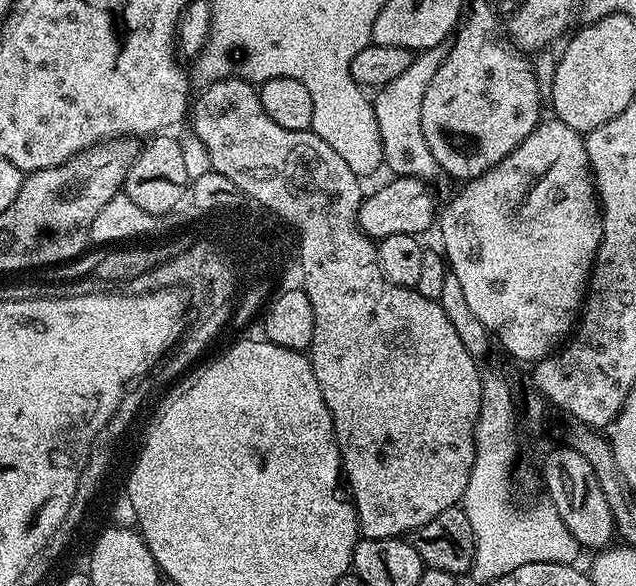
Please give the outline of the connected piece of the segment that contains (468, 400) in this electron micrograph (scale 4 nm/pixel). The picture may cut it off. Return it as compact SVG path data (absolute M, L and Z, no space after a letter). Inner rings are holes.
M225 78L219 79L216 82L204 85L199 91L200 94L194 95L193 101L189 106L189 123L191 122L190 133L204 145L206 152L209 154L211 161L211 169L216 170L221 176L225 176L225 180L233 180L233 184L238 188L240 195L252 198L255 202L260 202L267 210L272 210L277 217L283 222L288 222L293 229L299 233L299 266L303 269L303 282L301 288L309 296L309 304L313 304L313 340L311 341L311 349L309 357L311 367L313 368L313 376L317 376L317 384L321 388L321 396L325 400L325 404L331 413L331 419L335 425L335 445L339 448L339 465L341 467L341 478L345 483L346 493L349 495L349 501L355 508L355 515L359 521L359 532L365 538L397 538L400 536L410 535L411 531L421 528L421 524L429 524L429 520L433 520L433 516L438 516L439 513L445 512L445 508L453 508L459 506L463 500L463 493L467 487L469 480L469 472L473 468L473 460L475 459L475 425L477 424L477 416L481 412L481 377L480 363L474 356L467 351L465 344L461 344L461 339L457 337L457 331L453 329L453 324L449 324L449 316L445 316L445 308L441 308L439 301L434 302L425 296L421 296L410 286L398 286L397 284L389 284L389 280L385 280L385 276L381 272L381 264L377 260L377 245L372 239L368 238L362 230L359 229L359 205L362 204L365 197L365 189L363 190L361 178L354 174L353 169L349 168L349 164L345 164L345 160L341 160L341 156L337 156L337 152L333 152L333 148L329 148L329 144L325 144L325 140L321 140L321 136L317 136L310 130L294 130L293 128L281 128L281 124L274 123L269 120L269 116L265 116L265 110L261 108L261 100L259 99L258 89L252 83L245 79Z

